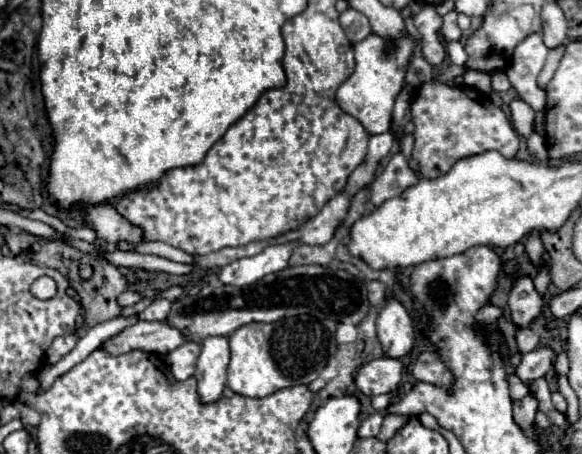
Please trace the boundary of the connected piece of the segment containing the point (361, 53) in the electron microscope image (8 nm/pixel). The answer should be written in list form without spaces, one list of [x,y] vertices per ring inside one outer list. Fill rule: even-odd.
[[[367,36],[367,40],[361,40],[361,42],[353,44],[355,72],[341,84],[341,88],[337,90],[335,100],[337,100],[339,108],[345,114],[357,118],[369,134],[383,134],[383,132],[389,130],[389,126],[391,126],[391,110],[393,110],[397,94],[401,92],[401,88],[405,84],[405,70],[407,70],[413,46],[415,46],[415,42],[411,38],[401,38],[399,42],[383,42],[383,38],[379,38],[379,36]]]

